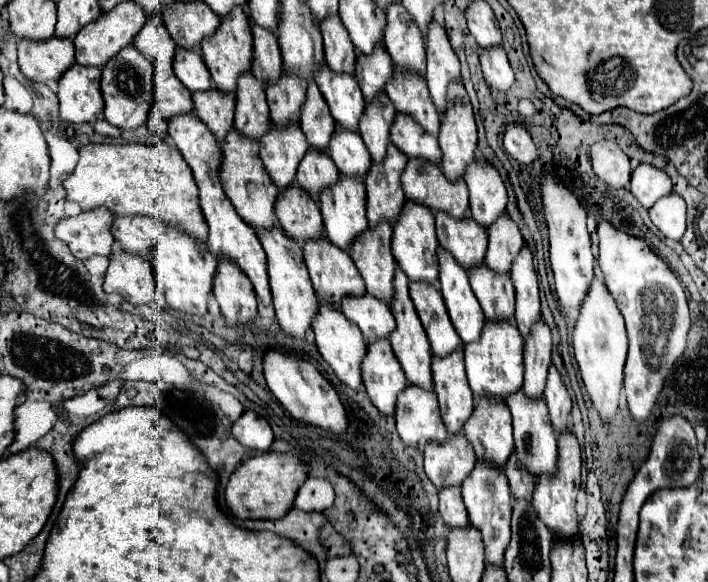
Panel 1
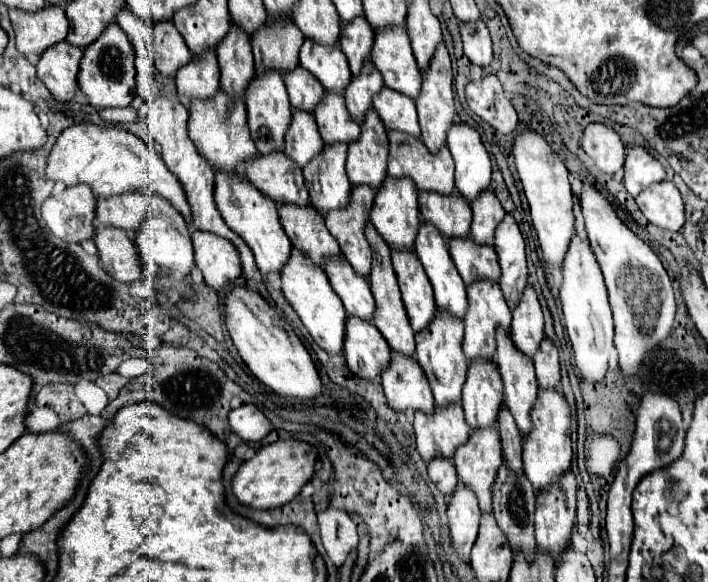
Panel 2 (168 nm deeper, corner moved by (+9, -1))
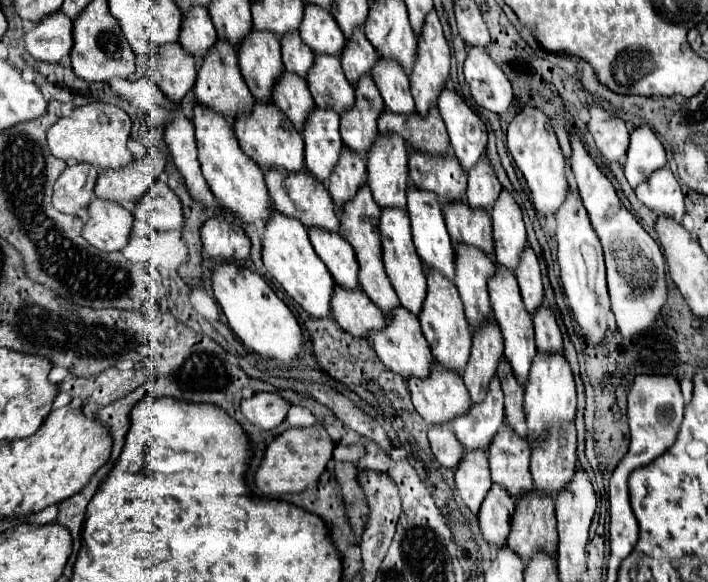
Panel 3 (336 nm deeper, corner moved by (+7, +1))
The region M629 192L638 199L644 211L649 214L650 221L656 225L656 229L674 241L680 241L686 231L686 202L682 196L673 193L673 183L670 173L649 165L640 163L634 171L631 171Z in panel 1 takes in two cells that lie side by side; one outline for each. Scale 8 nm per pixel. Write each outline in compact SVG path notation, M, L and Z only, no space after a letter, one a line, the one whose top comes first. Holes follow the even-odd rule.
M640 163L631 171L628 190L638 199L644 211L648 212L658 199L673 192L673 183L670 173L647 163Z
M677 193L658 199L647 212L656 229L674 241L680 241L686 231L686 202Z

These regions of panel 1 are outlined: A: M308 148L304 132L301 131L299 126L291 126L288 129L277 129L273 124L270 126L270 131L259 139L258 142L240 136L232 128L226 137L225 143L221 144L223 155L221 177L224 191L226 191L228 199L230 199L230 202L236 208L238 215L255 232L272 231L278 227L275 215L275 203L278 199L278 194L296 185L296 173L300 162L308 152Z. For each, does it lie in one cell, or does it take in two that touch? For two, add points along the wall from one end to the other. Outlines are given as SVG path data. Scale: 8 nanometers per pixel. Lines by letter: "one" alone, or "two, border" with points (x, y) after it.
A: two, border (258, 142), (258, 155), (263, 169), (279, 191)

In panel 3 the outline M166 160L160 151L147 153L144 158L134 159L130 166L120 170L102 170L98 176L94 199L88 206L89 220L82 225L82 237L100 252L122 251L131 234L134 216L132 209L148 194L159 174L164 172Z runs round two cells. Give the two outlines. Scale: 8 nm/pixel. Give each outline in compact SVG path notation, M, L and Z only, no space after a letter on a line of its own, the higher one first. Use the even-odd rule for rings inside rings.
M153 151L144 158L134 159L125 169L102 170L94 195L100 201L109 201L132 210L148 194L159 174L164 172L165 166L164 154Z
M94 197L88 206L89 220L82 225L82 237L100 252L122 251L131 234L134 216L130 209Z

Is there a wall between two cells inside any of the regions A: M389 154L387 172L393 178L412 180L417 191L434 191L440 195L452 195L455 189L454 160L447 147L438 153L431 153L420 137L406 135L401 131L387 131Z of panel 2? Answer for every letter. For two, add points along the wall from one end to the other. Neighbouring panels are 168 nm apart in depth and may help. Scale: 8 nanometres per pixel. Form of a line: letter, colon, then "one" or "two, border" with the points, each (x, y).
A: one

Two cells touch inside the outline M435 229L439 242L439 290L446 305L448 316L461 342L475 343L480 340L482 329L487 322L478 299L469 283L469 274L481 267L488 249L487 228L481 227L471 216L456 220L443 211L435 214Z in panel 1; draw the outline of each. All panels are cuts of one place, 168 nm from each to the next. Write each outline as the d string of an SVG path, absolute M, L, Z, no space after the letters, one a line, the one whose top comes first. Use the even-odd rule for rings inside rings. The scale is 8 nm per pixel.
M439 211L435 214L435 229L439 247L445 249L445 252L448 252L458 262L458 266L462 267L463 271L470 274L473 269L482 266L488 249L487 228L478 225L471 219L471 216L456 220L444 214L443 211Z
M439 247L439 266L438 288L454 330L461 342L475 343L480 340L487 320L470 286L469 274L442 247Z

